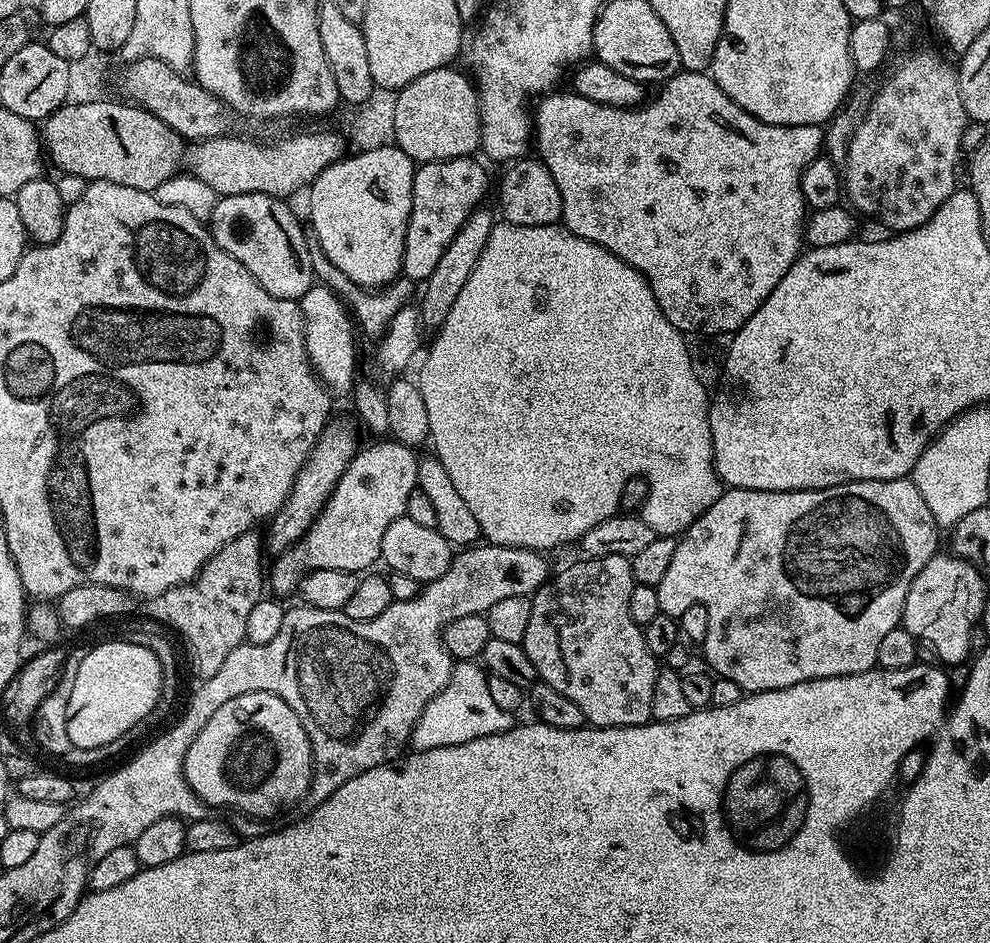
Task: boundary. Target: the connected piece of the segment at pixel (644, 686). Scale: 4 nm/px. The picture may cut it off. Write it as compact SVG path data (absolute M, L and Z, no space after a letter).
M594 556L580 558L577 564L562 569L557 576L555 573L530 597L530 622L523 642L526 658L534 662L534 670L543 683L554 686L558 694L566 694L582 710L585 721L597 728L625 728L652 720L650 698L658 660L648 649L643 627L630 618L630 596L636 586L629 557Z

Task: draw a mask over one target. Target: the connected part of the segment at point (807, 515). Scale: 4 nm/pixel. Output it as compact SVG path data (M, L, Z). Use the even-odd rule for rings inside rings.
M908 478L851 480L848 484L819 488L813 492L767 492L749 488L728 488L721 491L716 501L701 512L699 518L689 528L685 528L679 537L674 559L670 562L662 582L658 582L655 587L658 604L661 612L677 618L686 614L690 606L706 606L706 614L710 618L708 640L716 648L724 644L723 679L738 682L738 686L748 694L782 690L798 686L798 682L871 672L877 667L878 646L882 646L882 638L886 638L890 630L901 627L906 594L910 594L910 582L914 582L914 578L918 578L918 570L922 570L922 566L926 566L926 562L930 562L930 558L937 555L936 532L938 533L938 525L934 514L930 514L930 506L922 502L922 494L918 494L915 484Z

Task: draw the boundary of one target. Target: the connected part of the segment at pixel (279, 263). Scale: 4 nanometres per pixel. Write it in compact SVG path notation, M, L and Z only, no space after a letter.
M243 192L217 199L210 217L212 237L274 298L299 301L314 287L312 252L296 216L279 196Z

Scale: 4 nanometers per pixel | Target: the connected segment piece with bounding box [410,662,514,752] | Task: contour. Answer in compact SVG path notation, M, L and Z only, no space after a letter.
M460 662L453 667L450 682L446 682L444 689L428 703L426 710L422 710L412 731L410 744L417 752L458 746L474 738L506 732L513 724L510 713L495 704L485 669L476 662Z

